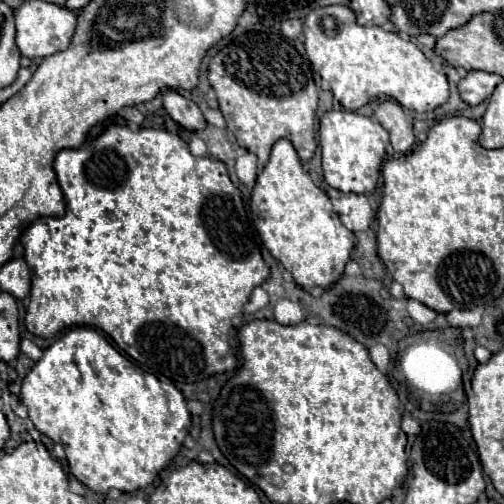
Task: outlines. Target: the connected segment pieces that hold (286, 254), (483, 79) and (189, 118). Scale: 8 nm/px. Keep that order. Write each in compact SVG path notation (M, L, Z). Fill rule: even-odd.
M288 139L274 143L272 155L252 189L250 207L264 247L292 271L302 289L330 287L342 277L354 249L354 233L332 211L330 197L312 183Z
M470 71L458 85L458 93L462 97L464 103L468 105L478 105L482 101L486 101L494 87L502 81L500 75L494 73L486 73L486 71Z
M164 91L162 95L162 103L164 109L168 111L168 115L180 123L184 129L188 131L200 131L206 127L206 119L202 115L202 111L198 109L198 105L186 97L182 97L178 91Z

